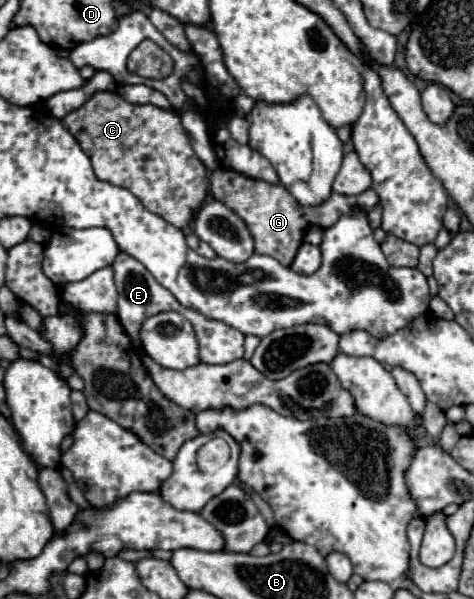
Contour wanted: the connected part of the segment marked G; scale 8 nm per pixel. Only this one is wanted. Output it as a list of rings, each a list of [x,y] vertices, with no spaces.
[[[216,168],[210,174],[210,192],[216,200],[224,202],[246,222],[248,230],[252,232],[254,248],[258,254],[268,254],[286,266],[294,262],[298,248],[304,242],[304,234],[310,226],[330,228],[342,214],[350,212],[352,206],[370,210],[372,206],[378,204],[378,194],[370,188],[358,196],[344,196],[332,192],[320,206],[300,206],[282,184],[268,184],[264,180],[246,178],[230,168]]]

